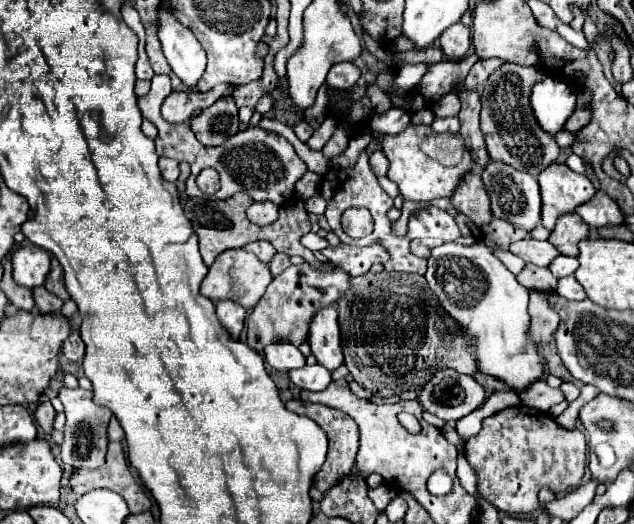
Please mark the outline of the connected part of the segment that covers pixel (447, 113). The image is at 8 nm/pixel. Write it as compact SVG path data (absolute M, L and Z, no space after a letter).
M447 93L441 101L437 101L437 105L433 107L433 113L437 117L453 117L459 113L459 109L461 109L459 97L455 93Z

